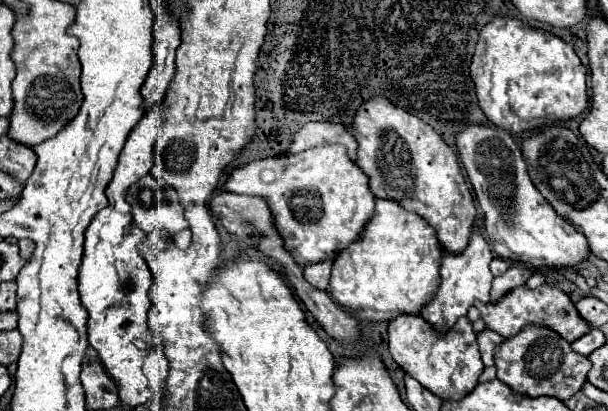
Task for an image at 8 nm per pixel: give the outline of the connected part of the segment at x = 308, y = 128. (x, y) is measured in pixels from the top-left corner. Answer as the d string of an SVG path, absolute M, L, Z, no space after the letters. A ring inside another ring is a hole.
M310 121L310 123L306 123L294 135L288 149L282 151L282 153L284 155L298 153L298 151L306 151L306 149L316 147L316 145L330 145L330 143L344 145L350 153L350 159L356 159L356 141L354 141L354 137L346 131L344 125L330 123L330 121Z

